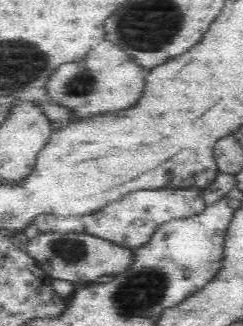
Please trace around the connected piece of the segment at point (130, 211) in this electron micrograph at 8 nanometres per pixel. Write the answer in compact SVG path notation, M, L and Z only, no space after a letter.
M195 186L182 189L161 188L161 190L139 190L121 196L121 200L103 205L101 210L87 216L57 216L57 214L39 213L33 223L39 231L58 233L85 233L107 240L121 248L137 249L145 244L154 230L165 221L182 219L201 214L208 205L203 189Z

